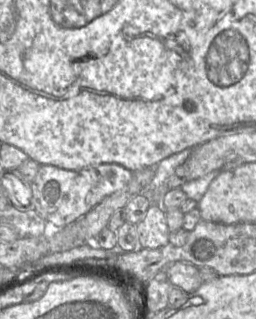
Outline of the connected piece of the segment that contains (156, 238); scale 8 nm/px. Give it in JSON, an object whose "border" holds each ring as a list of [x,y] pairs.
{"border":[[[151,203],[145,218],[136,224],[136,228],[142,248],[156,249],[169,244],[166,211],[158,203]]]}

